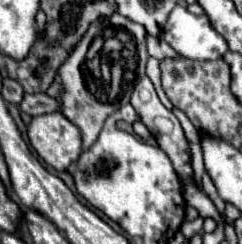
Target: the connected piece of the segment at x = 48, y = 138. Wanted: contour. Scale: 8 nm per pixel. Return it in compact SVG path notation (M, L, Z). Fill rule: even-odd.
M60 112L32 118L28 140L36 154L54 170L66 170L80 156L80 132Z

